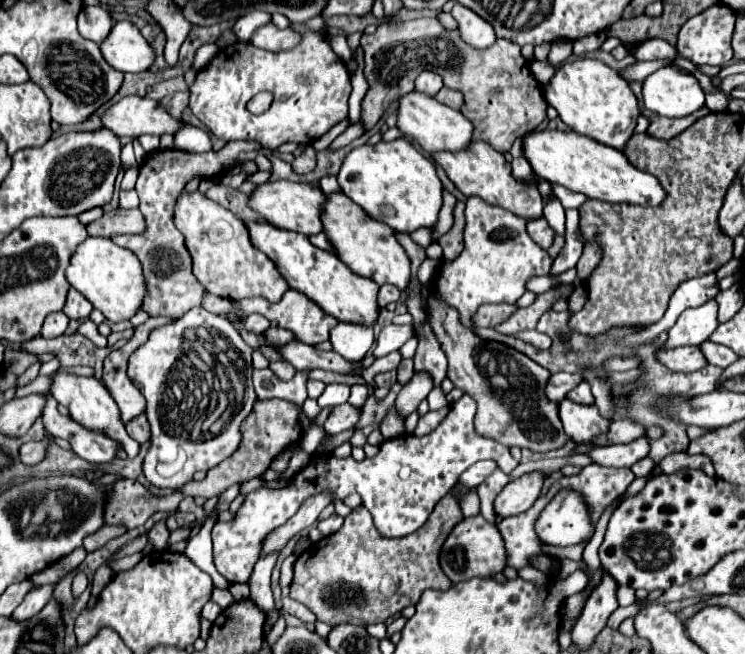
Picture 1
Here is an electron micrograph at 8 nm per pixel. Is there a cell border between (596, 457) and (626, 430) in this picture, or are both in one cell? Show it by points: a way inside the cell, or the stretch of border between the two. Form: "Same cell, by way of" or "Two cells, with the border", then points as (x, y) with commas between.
Two cells, with the border (594, 447), (606, 447), (609, 445), (630, 443), (635, 439), (645, 437)

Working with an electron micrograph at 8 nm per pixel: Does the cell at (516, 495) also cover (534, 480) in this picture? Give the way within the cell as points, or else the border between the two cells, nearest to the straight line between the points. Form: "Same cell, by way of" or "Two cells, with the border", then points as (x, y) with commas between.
Same cell, by way of (532, 490)

